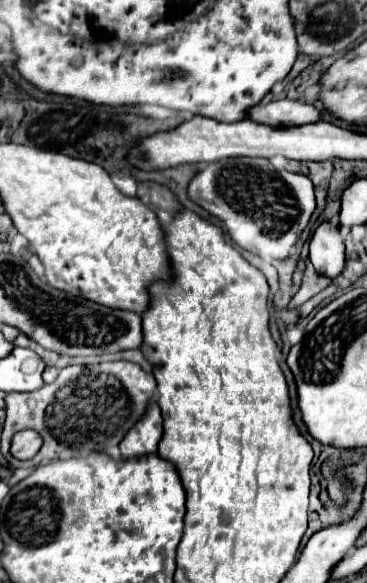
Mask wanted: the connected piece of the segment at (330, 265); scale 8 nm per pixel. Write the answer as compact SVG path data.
M322 222L310 242L310 260L314 268L328 276L336 278L344 268L344 240L340 228L332 222Z

